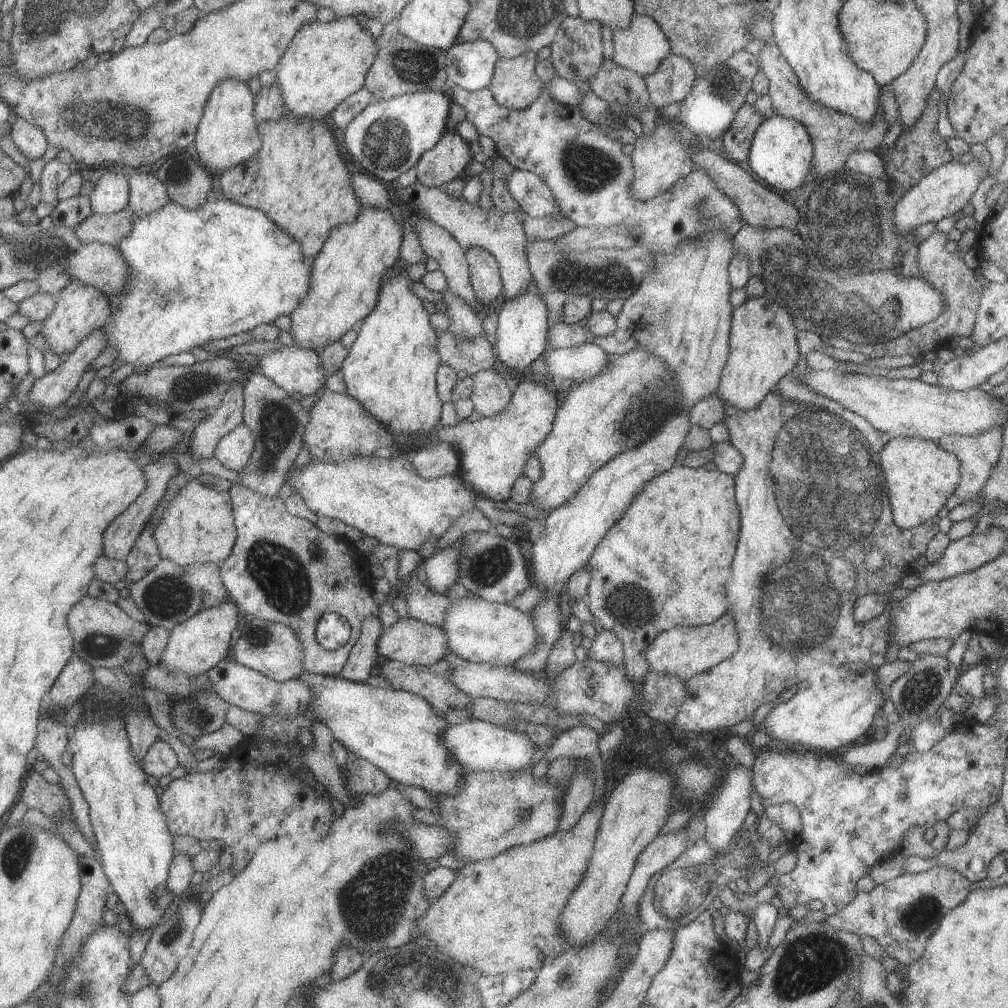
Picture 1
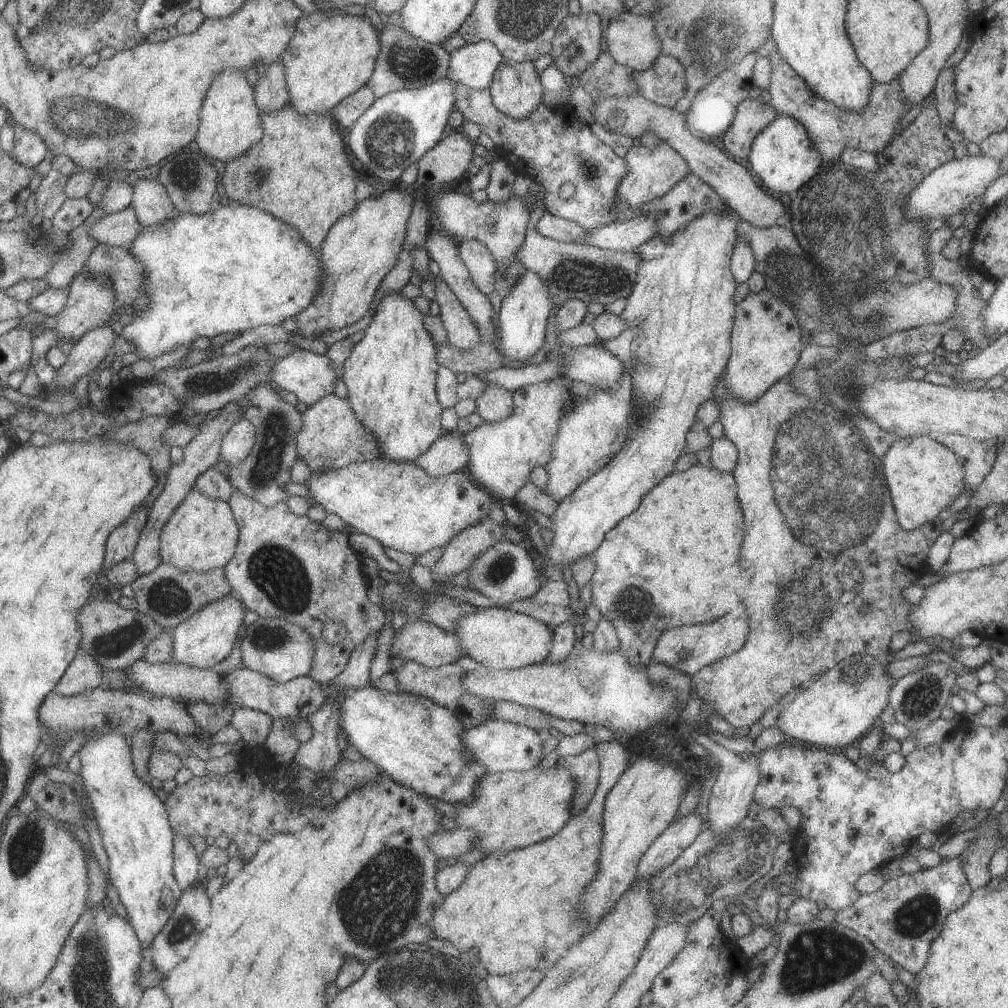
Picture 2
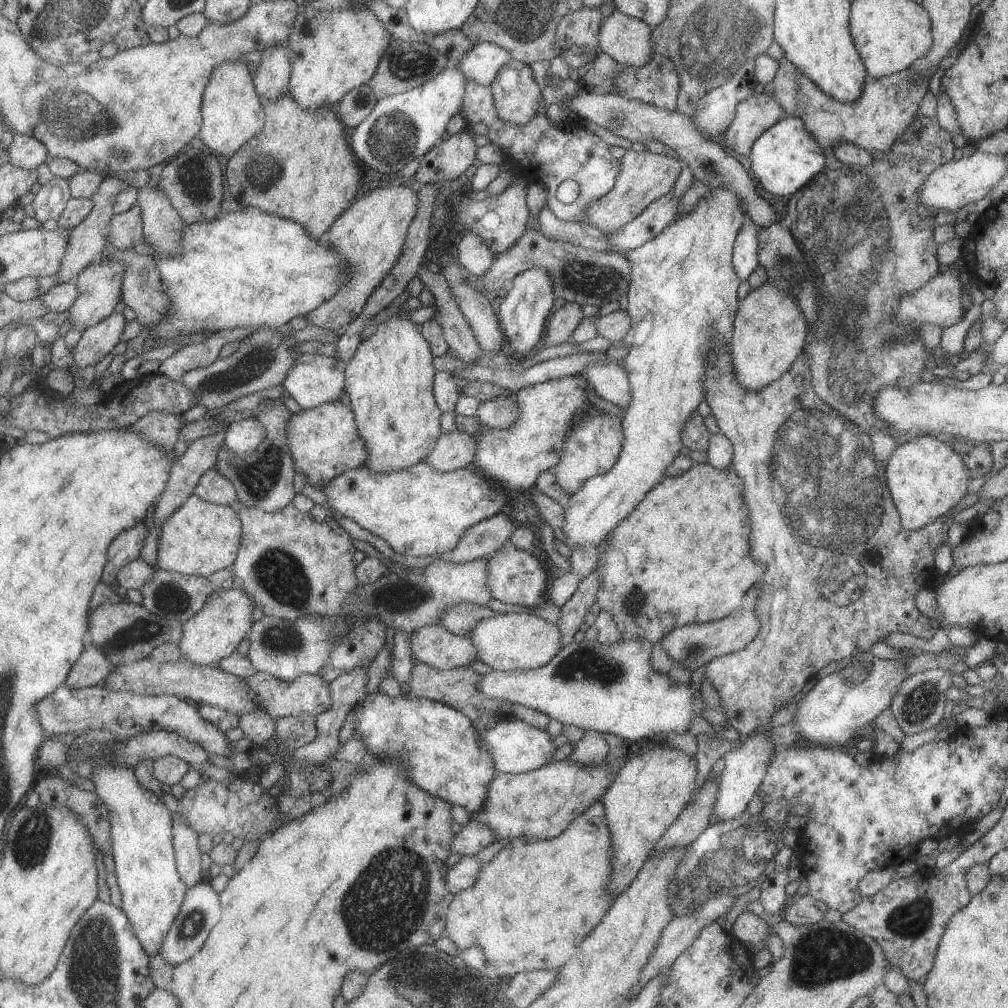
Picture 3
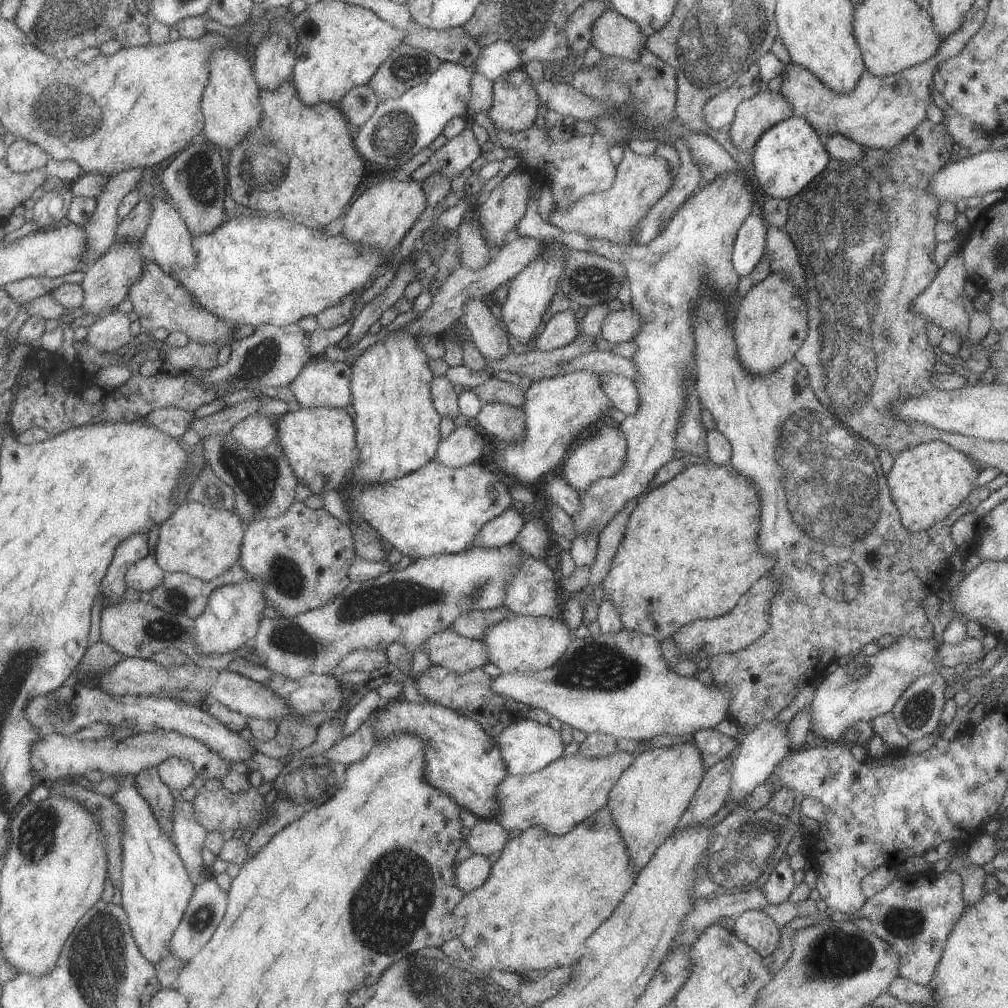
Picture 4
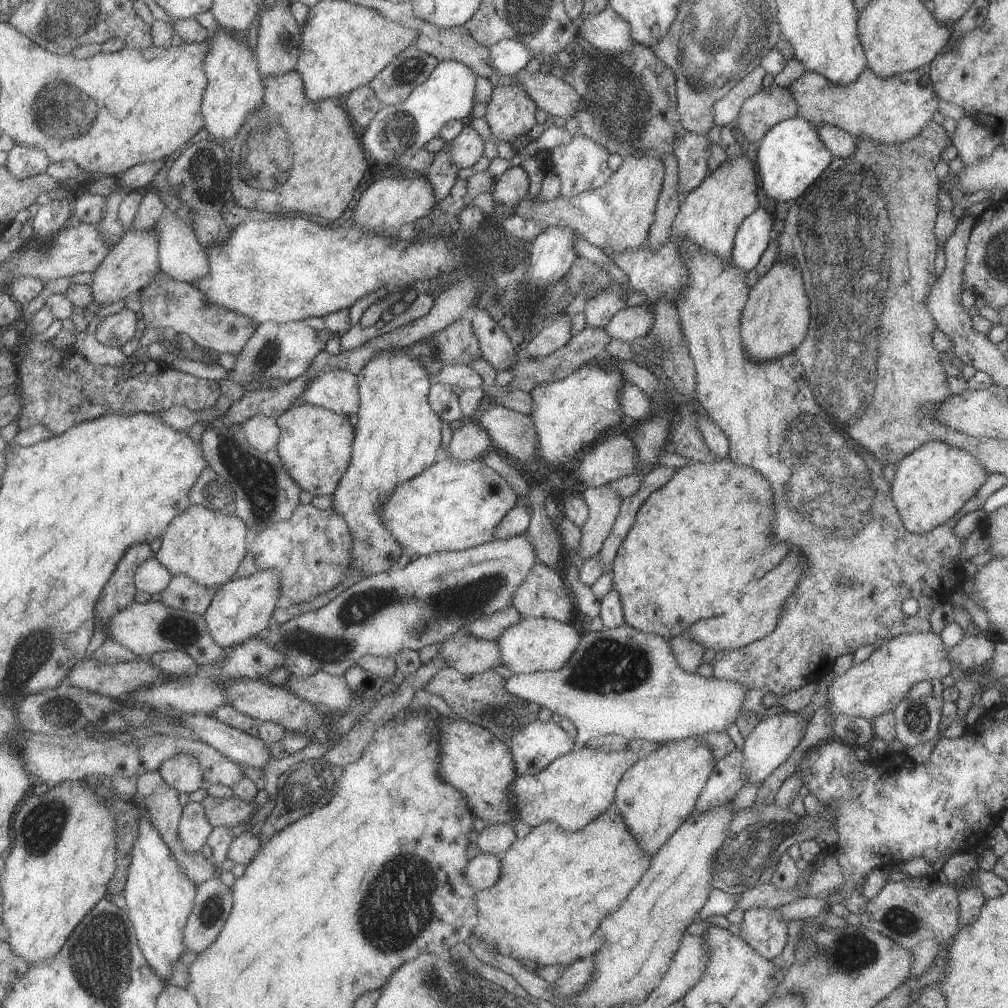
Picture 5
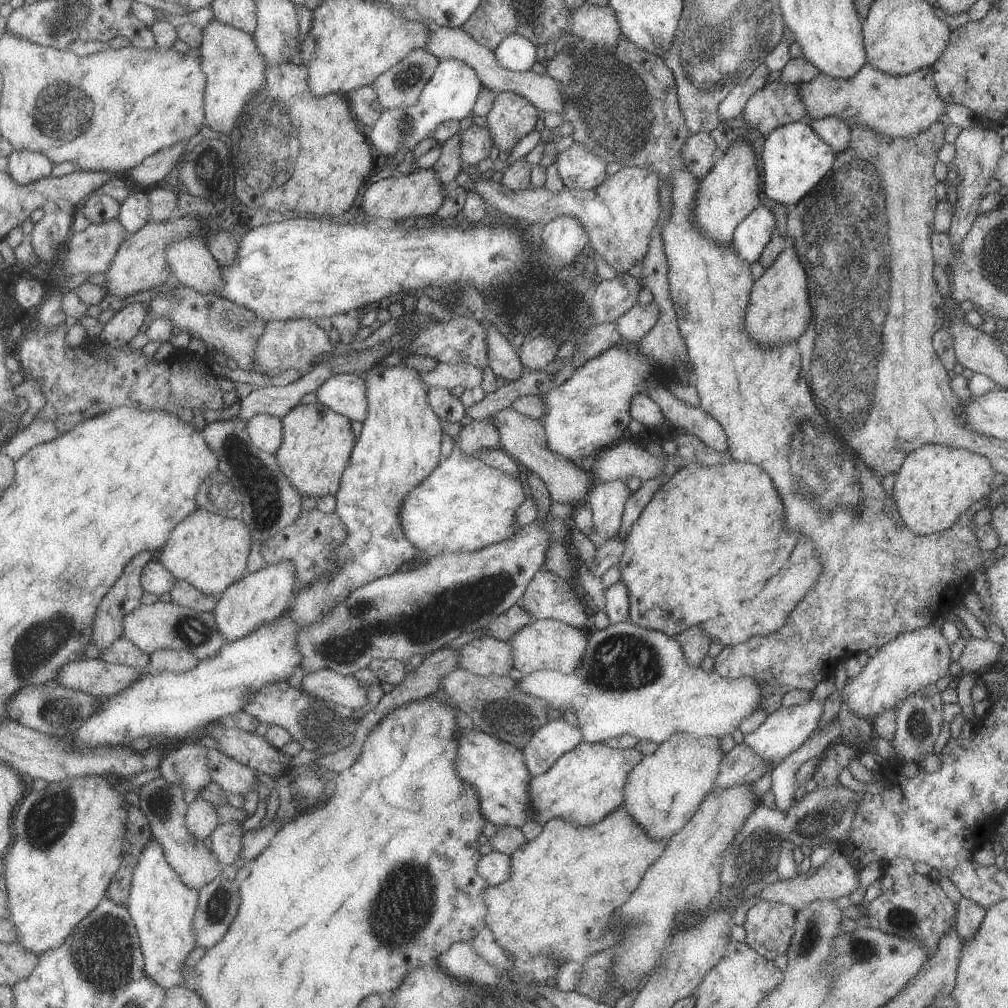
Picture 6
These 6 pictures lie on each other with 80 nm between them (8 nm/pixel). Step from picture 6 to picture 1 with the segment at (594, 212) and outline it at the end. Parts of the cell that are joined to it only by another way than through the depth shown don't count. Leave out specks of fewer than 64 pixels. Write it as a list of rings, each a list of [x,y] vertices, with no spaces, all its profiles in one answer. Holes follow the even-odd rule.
[[[660,116],[654,134],[642,135],[634,144],[631,154],[634,176],[629,186],[630,194],[636,200],[645,201],[672,188],[678,179],[695,169],[690,153],[701,143],[706,143],[706,140],[692,134],[682,123],[672,123]]]

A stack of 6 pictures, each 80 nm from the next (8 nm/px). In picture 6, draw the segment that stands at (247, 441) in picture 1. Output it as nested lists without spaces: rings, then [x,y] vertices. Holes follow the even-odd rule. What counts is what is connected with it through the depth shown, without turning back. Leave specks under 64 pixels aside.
[[[258,414],[248,420],[248,435],[253,448],[275,454],[282,445],[282,420],[268,414]]]

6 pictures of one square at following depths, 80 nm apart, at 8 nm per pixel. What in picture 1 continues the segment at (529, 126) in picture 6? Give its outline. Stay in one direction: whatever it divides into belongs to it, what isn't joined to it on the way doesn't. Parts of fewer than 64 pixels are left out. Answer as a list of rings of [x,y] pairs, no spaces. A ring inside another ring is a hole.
[[[534,51],[525,52],[515,59],[498,59],[495,64],[494,76],[490,90],[496,102],[508,110],[526,110],[543,91],[543,82],[536,74],[536,53]]]

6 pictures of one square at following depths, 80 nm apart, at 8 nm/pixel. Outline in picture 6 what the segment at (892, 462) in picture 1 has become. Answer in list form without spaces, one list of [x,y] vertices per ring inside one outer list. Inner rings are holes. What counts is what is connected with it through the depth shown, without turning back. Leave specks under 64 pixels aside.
[[[927,443],[902,462],[897,473],[893,500],[904,525],[916,535],[932,535],[952,524],[978,500],[990,493],[997,474],[984,456]]]

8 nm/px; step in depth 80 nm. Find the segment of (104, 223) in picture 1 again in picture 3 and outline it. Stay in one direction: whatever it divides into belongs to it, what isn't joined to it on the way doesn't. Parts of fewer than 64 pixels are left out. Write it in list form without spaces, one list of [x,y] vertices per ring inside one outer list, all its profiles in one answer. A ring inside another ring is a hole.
[[[138,205],[113,216],[109,228],[109,243],[112,246],[128,250],[143,241],[143,216]]]

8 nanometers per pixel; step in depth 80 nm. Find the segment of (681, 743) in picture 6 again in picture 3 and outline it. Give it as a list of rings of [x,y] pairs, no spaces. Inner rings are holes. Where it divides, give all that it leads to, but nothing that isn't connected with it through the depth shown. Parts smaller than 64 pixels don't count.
[[[656,744],[654,752],[636,756],[617,772],[602,800],[613,842],[609,889],[615,898],[632,884],[656,843],[690,802],[696,786],[696,765],[694,755],[684,749]]]

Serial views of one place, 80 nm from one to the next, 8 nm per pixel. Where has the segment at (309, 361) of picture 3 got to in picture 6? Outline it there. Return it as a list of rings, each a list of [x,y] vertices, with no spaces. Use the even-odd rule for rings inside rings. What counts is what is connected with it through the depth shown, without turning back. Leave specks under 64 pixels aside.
[[[353,373],[332,374],[316,388],[317,403],[330,408],[336,414],[346,416],[352,423],[366,420],[368,400],[364,379]]]

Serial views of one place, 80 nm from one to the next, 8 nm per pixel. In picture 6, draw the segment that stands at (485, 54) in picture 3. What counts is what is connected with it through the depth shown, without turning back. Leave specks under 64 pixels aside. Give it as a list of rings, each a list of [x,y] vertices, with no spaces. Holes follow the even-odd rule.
[[[518,34],[508,36],[500,45],[494,50],[496,60],[500,67],[513,72],[527,72],[531,70],[536,62],[537,46],[530,43],[528,38]]]

